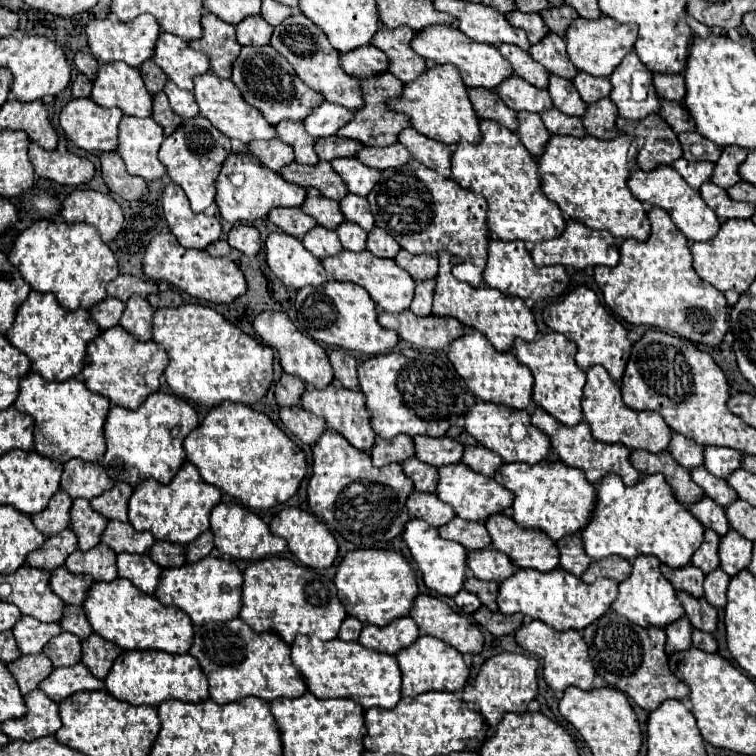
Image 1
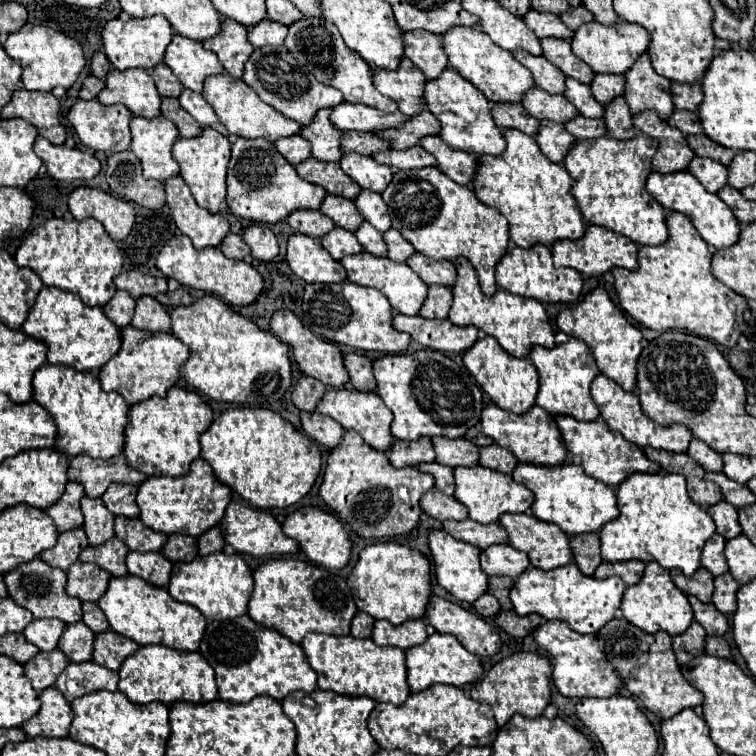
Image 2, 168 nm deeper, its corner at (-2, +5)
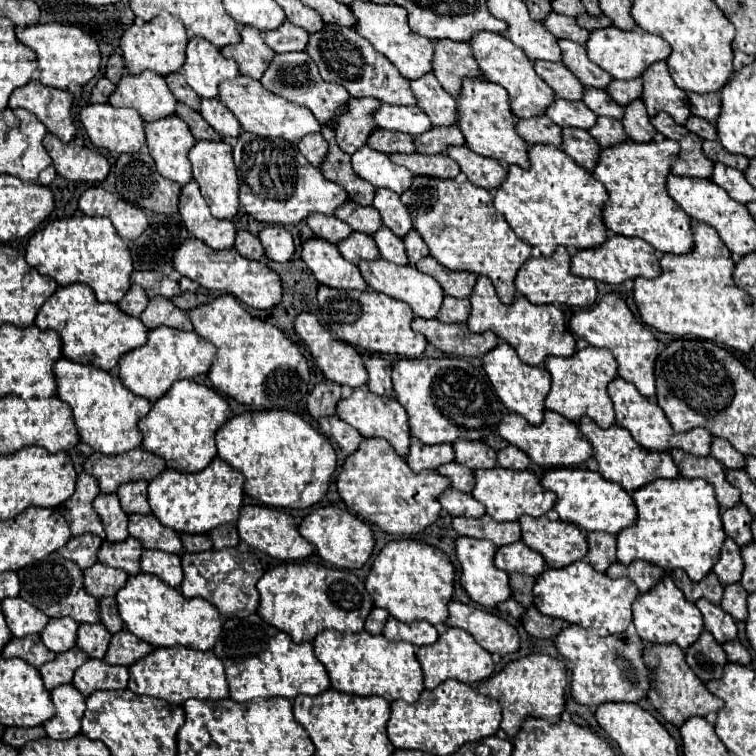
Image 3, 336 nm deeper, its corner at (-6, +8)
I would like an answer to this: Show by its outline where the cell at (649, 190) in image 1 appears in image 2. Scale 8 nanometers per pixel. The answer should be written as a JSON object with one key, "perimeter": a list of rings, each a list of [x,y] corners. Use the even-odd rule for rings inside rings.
{"perimeter":[[[653,172],[649,176],[649,180],[647,180],[647,190],[667,210],[681,212],[681,214],[689,216],[691,222],[695,224],[695,228],[699,230],[699,234],[703,236],[703,240],[709,246],[721,250],[721,248],[733,246],[739,240],[741,224],[733,216],[731,208],[717,194],[707,192],[691,172],[673,172],[673,174],[657,174],[657,172]]]}

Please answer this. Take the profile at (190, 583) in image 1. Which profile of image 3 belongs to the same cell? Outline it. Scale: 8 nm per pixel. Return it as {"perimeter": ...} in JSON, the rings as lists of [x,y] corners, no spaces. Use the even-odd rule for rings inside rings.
{"perimeter":[[[221,549],[221,551],[203,551],[203,553],[183,553],[183,583],[181,593],[191,597],[203,597],[219,611],[223,619],[245,617],[257,611],[259,593],[255,589],[257,581],[263,575],[263,567],[253,553],[239,553],[237,549]]]}

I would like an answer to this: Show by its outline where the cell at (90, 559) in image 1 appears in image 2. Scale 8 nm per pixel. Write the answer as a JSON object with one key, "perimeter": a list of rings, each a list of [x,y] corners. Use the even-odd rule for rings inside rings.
{"perimeter":[[[111,538],[109,542],[105,542],[101,546],[87,546],[81,552],[79,560],[97,564],[99,568],[111,572],[113,576],[125,576],[127,574],[127,566],[125,566],[127,552],[129,552],[129,548],[123,540]]]}

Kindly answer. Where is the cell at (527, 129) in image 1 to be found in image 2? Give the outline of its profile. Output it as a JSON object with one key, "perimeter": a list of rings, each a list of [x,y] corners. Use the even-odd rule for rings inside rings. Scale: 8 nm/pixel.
{"perimeter":[[[547,120],[541,122],[541,128],[539,128],[539,134],[535,136],[537,144],[541,146],[543,154],[549,158],[549,160],[555,160],[557,164],[561,164],[567,156],[567,152],[573,148],[571,144],[577,142],[575,136],[571,136],[563,124],[551,124]]]}

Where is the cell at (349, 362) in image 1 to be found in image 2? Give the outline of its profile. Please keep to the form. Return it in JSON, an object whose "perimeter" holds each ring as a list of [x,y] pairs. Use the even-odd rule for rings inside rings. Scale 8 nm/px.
{"perimeter":[[[357,352],[345,354],[345,368],[351,376],[351,384],[361,392],[377,392],[377,382],[373,376],[373,362]]]}

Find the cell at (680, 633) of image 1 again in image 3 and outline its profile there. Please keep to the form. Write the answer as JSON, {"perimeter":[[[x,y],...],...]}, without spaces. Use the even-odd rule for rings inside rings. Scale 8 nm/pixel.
{"perimeter":[[[703,631],[699,639],[685,651],[687,665],[695,671],[695,675],[703,681],[717,679],[723,675],[723,665],[727,663],[727,655],[723,647],[711,637],[709,631]]]}

